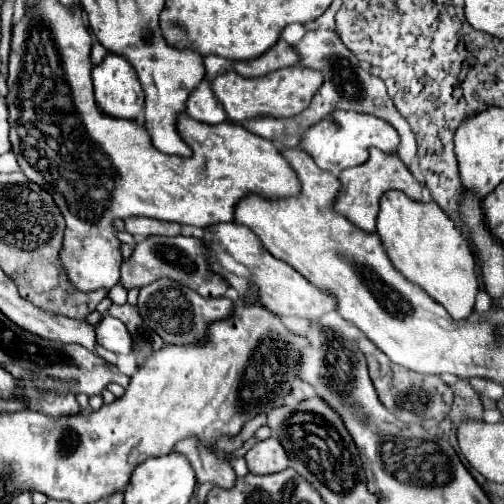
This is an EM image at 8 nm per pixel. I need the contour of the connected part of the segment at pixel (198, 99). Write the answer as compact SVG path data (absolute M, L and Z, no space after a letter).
M204 78L188 96L186 112L200 122L206 124L220 124L226 120L226 112L222 104L218 104L218 98L214 96L214 90L210 88L210 82Z

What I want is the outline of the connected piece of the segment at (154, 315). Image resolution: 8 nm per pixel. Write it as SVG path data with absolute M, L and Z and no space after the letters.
M160 278L140 290L136 304L144 322L168 344L190 344L200 340L206 334L206 328L214 320L228 318L234 302L228 298L204 298L198 292L176 284L170 278Z

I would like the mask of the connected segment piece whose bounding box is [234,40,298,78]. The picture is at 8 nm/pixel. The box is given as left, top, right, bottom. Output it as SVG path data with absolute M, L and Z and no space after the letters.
M278 40L260 58L234 62L234 70L246 78L254 78L254 76L266 76L268 72L274 72L278 68L288 68L294 64L298 64L298 52L294 52L294 48L288 42Z

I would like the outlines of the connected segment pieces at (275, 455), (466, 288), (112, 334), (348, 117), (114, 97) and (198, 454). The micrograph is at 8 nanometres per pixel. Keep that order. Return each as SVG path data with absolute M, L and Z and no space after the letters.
M268 438L254 444L246 452L244 460L248 462L252 474L274 474L288 468L288 456L278 438Z
M388 190L380 200L376 232L394 268L440 302L454 320L464 320L474 312L476 294L480 290L474 254L460 228L440 206L434 202L414 202L404 192Z
M104 316L96 326L96 338L98 344L102 344L106 350L116 354L130 354L130 332L126 332L126 326L112 316Z
M342 110L332 112L330 116L320 120L316 126L306 130L300 140L300 148L308 152L320 168L330 170L334 174L346 168L364 164L370 156L370 148L380 148L382 152L396 154L398 144L400 144L398 132L384 120L378 120L376 116L366 116L358 112L342 112Z
M108 54L92 70L96 104L104 114L116 118L138 118L144 106L140 80L122 56Z
M182 440L176 444L176 452L184 454L198 478L198 484L210 482L214 486L220 488L234 488L236 484L236 474L232 470L232 466L220 458L216 458L210 450L206 450L204 446L200 446L196 440Z

